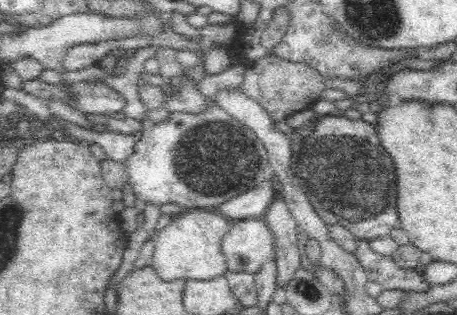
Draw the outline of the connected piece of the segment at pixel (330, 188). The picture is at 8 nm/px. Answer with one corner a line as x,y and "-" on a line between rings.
337,113
318,117
303,132
302,147
300,147
300,153
298,153
298,157
296,157
296,164
293,167
293,171
299,184
302,185
302,188
304,189
304,193
306,193
308,202
312,204
312,208
314,208
314,211
323,219
325,224
337,223
338,225
349,229
356,239
366,240
378,238
382,235
389,235
392,229
399,227
397,210
398,191
396,191
396,169
394,169
394,163
392,163
388,151
382,149
382,145
380,145
380,141
378,141
378,130
376,130
376,127
370,123
364,122
362,118
357,121
352,121
352,119
347,119

